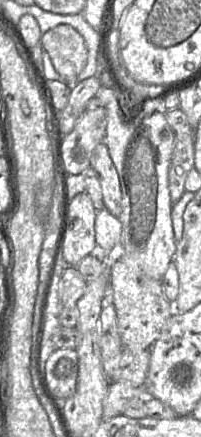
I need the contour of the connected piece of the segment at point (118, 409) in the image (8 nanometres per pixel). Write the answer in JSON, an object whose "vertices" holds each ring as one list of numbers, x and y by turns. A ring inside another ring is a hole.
{"vertices":[[113,381,109,385,107,396,103,402,104,420,122,415,133,398,149,397,144,387,135,387,127,381]]}

